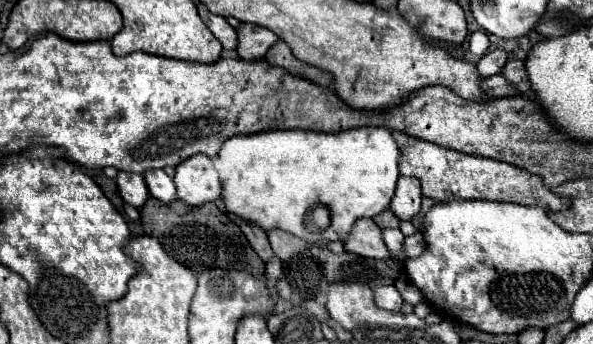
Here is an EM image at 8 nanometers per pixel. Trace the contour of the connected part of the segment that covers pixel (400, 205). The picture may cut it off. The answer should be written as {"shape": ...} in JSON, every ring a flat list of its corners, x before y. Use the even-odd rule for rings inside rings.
{"shape":[[400,177,396,185,396,193,392,197,390,209,400,221,410,221,418,211,420,211,420,201,422,201,422,191,420,191,420,181,416,177]]}

